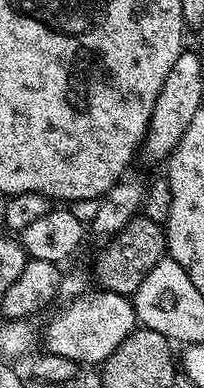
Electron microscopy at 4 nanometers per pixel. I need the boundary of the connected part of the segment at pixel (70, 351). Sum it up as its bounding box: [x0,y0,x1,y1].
[42,288,137,364]

